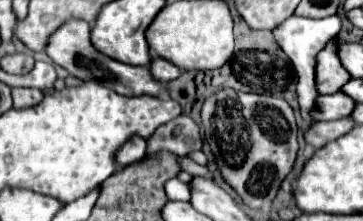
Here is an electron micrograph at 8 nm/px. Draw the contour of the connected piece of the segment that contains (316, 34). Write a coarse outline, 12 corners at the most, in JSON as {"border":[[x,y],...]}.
{"border":[[290,16],[272,34],[298,72],[306,124],[318,96],[316,54],[340,30],[340,18]]}

